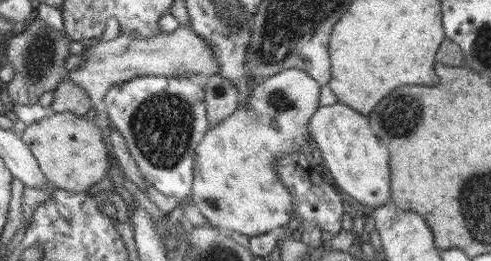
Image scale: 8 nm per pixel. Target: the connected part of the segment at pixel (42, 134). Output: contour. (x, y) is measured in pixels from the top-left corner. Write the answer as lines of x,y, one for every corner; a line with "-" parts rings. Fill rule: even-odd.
60,112
49,114
38,122
26,125
21,138
36,157
45,177
57,190
84,193
99,183
109,170
106,147
102,144
101,130
85,117

